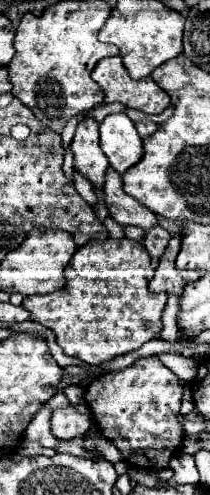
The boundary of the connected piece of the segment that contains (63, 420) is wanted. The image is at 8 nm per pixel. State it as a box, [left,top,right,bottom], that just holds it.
[50,406,90,440]

